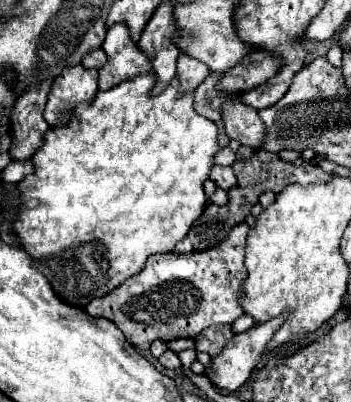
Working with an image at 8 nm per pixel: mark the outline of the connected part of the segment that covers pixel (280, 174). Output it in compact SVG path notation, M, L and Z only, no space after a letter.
M257 149L249 159L239 159L233 163L233 171L237 175L237 185L233 189L229 189L229 203L225 207L219 207L219 205L213 205L209 203L203 211L203 215L191 225L187 237L175 245L173 253L177 255L183 255L183 253L193 253L193 251L205 251L205 249L211 249L215 247L217 243L221 243L229 231L239 225L249 213L251 213L251 207L259 201L259 195L263 191L281 191L283 187L291 185L291 183L301 183L301 185L309 185L309 183L315 183L315 181L325 181L329 175L323 173L315 163L303 163L303 165L293 165L293 163L285 163L283 159L279 159L279 155L271 153L271 151L263 151L263 149Z

